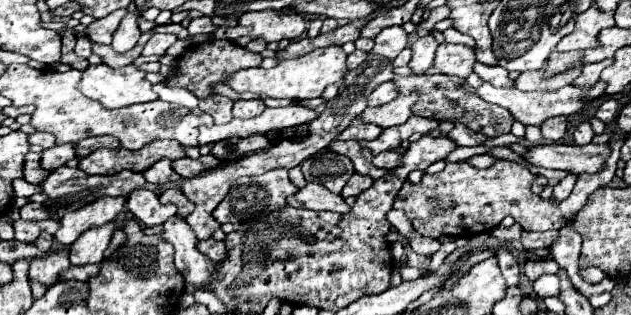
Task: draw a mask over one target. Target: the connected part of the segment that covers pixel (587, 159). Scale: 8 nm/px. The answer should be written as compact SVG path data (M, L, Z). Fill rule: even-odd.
M540 143L528 147L524 161L544 169L564 169L578 173L596 173L604 167L604 161L610 155L610 147L604 145L562 145L562 143Z

